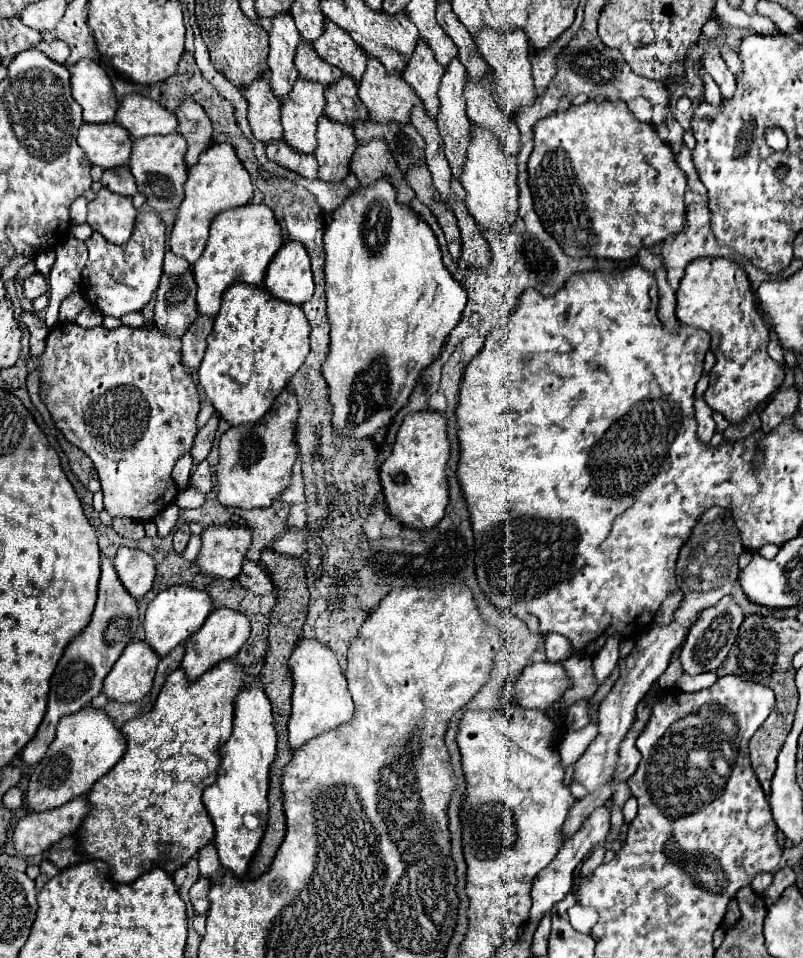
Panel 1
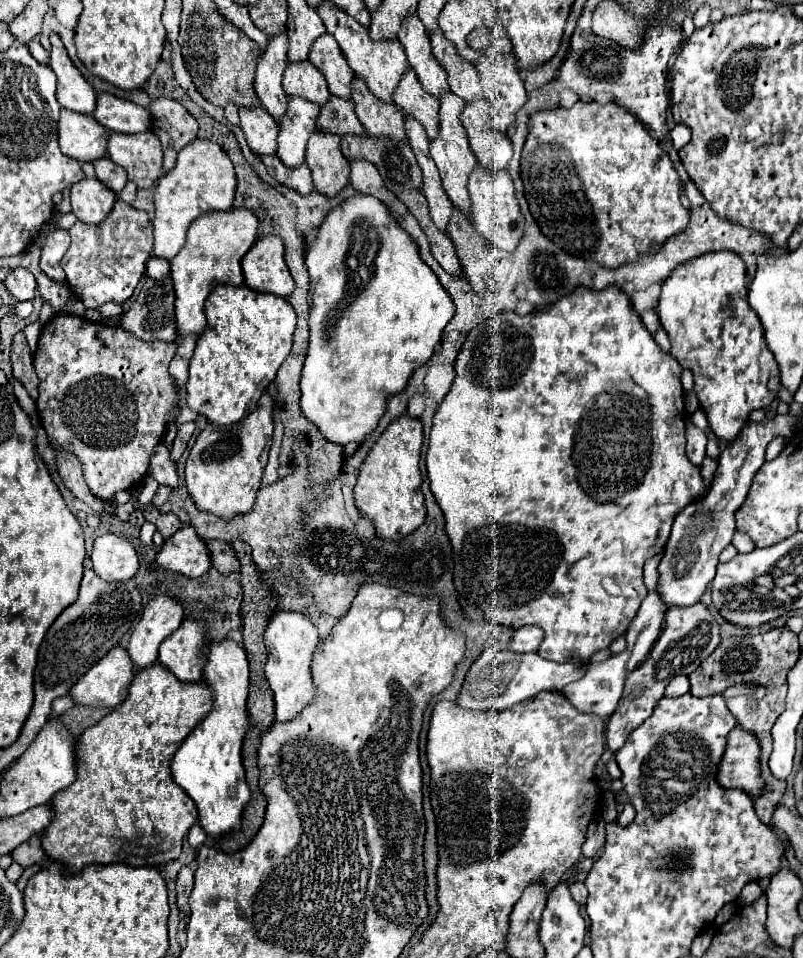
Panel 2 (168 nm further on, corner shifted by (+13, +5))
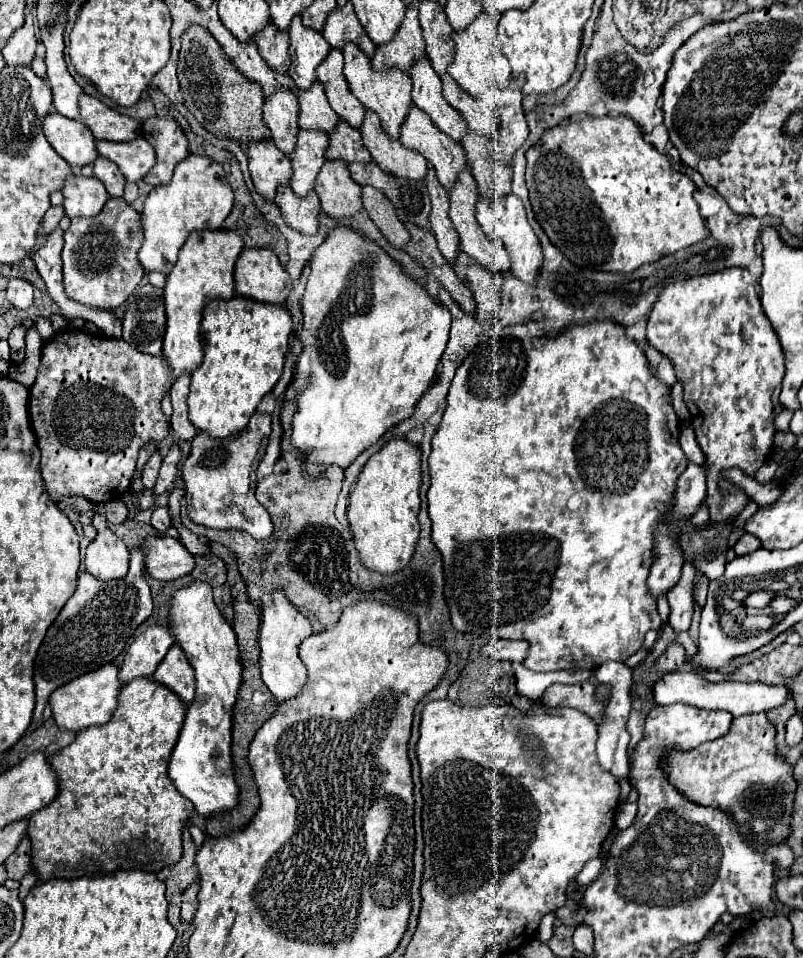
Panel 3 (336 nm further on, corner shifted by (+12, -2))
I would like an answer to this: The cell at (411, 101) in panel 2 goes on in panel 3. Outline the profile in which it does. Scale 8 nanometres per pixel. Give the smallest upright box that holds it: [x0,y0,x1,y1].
[400,104,464,190]

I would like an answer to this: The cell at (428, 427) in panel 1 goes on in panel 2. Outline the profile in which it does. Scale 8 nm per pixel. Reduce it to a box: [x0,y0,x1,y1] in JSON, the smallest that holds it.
[353,415,425,541]

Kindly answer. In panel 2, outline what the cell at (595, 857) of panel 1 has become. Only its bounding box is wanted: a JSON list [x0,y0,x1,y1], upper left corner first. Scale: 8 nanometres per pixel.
[569,883,587,907]

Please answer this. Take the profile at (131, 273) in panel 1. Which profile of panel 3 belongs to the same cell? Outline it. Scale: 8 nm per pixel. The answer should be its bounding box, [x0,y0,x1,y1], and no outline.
[62,198,144,310]

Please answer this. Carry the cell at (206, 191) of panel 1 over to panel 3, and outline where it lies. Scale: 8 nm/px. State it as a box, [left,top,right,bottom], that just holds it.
[140,154,234,274]

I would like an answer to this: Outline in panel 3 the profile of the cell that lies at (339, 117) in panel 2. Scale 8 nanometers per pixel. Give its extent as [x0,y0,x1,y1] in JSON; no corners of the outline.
[326,120,370,162]

